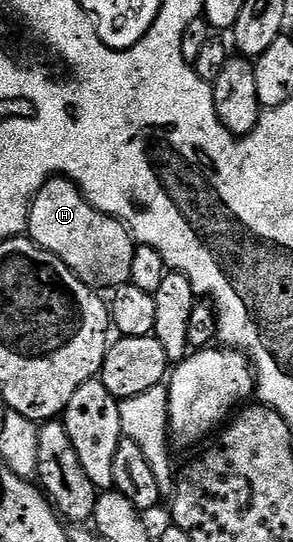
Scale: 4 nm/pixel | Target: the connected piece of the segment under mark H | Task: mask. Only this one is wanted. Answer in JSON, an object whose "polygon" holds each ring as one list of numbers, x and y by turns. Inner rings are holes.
{"polygon":[[49,178,32,199,28,209,27,235,58,256,88,286,113,290,131,281,131,261,136,242,124,223,96,210,68,178]]}

